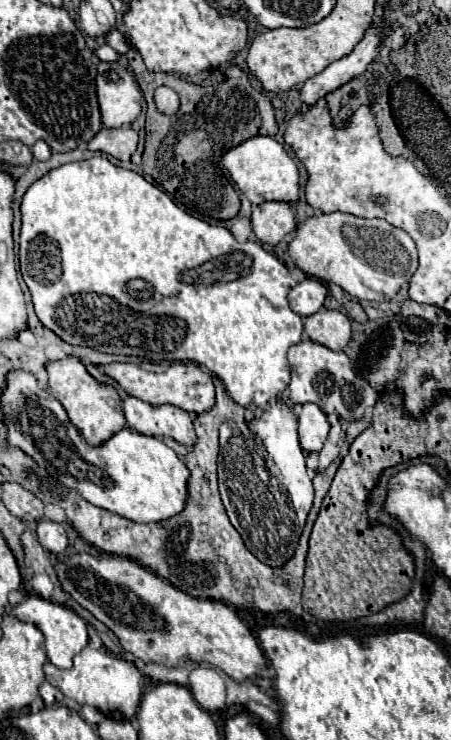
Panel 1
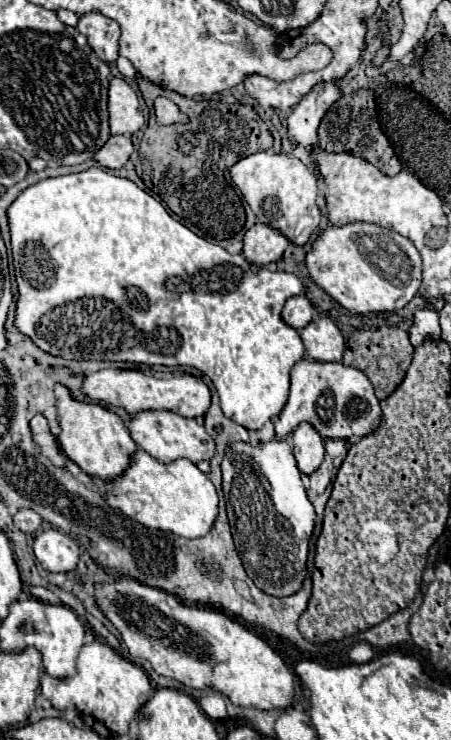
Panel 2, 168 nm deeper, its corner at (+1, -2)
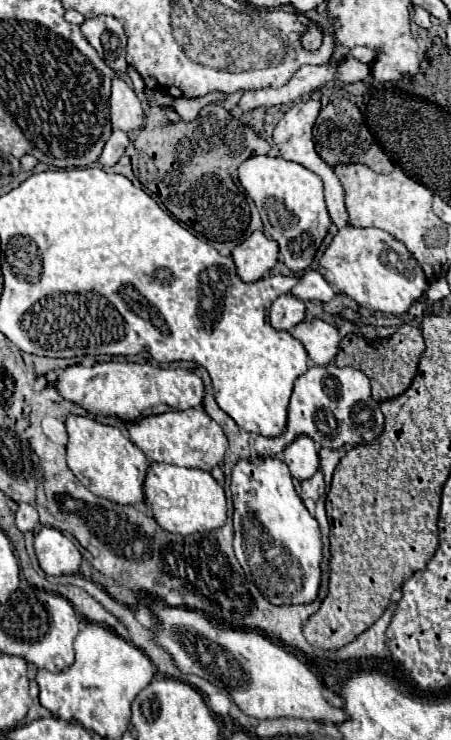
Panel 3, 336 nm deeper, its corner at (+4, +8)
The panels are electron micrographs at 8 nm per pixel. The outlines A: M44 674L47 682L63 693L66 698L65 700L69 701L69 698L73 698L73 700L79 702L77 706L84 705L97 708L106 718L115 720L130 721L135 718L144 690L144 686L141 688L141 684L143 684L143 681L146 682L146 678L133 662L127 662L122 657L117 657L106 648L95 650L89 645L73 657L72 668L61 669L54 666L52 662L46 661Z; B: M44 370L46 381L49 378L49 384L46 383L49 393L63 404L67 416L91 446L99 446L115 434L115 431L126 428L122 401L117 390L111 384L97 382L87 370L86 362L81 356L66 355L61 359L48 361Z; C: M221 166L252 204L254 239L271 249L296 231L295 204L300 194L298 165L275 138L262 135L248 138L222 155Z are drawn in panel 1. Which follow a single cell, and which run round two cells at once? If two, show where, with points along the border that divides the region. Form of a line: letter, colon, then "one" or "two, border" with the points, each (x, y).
A: one
B: one
C: two, border (252, 205), (262, 201), (281, 199), (290, 201), (294, 205)

